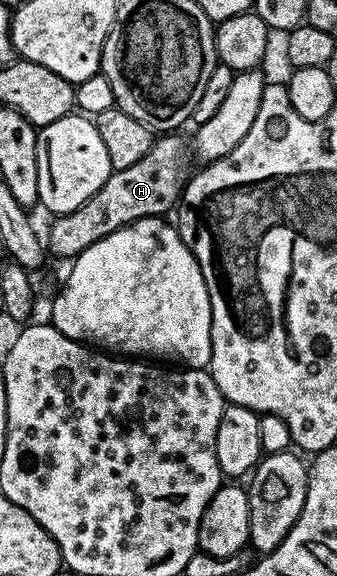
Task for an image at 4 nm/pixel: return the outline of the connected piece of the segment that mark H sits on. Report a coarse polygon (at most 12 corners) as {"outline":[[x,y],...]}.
{"outline":[[157,136],[82,207],[53,216],[47,248],[74,259],[175,210],[189,142]]}

